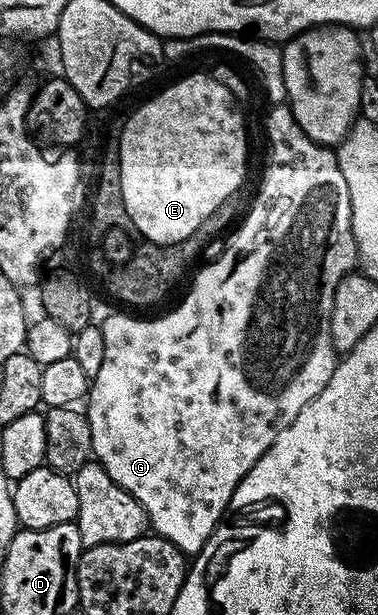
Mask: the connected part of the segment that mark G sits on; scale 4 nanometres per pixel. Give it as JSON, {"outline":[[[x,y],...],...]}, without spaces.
{"outline":[[[279,103],[267,117],[267,137],[271,140],[271,162],[263,173],[263,182],[259,185],[259,194],[243,222],[238,222],[239,230],[227,241],[223,254],[216,261],[211,261],[199,274],[194,274],[195,282],[191,290],[183,297],[183,302],[176,309],[168,311],[164,317],[155,317],[152,321],[142,321],[139,317],[130,317],[127,313],[115,313],[101,321],[105,335],[107,354],[101,363],[101,371],[89,385],[85,398],[85,412],[89,427],[93,431],[94,460],[102,465],[103,470],[116,481],[122,489],[129,491],[147,516],[148,526],[158,536],[173,543],[183,554],[194,555],[202,551],[207,540],[211,538],[217,526],[224,520],[223,512],[228,512],[233,491],[241,479],[273,447],[277,435],[285,431],[325,391],[325,383],[333,375],[337,364],[337,354],[333,347],[333,335],[329,323],[333,315],[333,299],[341,279],[356,268],[359,261],[359,248],[351,226],[351,200],[345,175],[341,175],[338,156],[328,146],[319,145],[309,137],[297,123],[291,106]]]}

